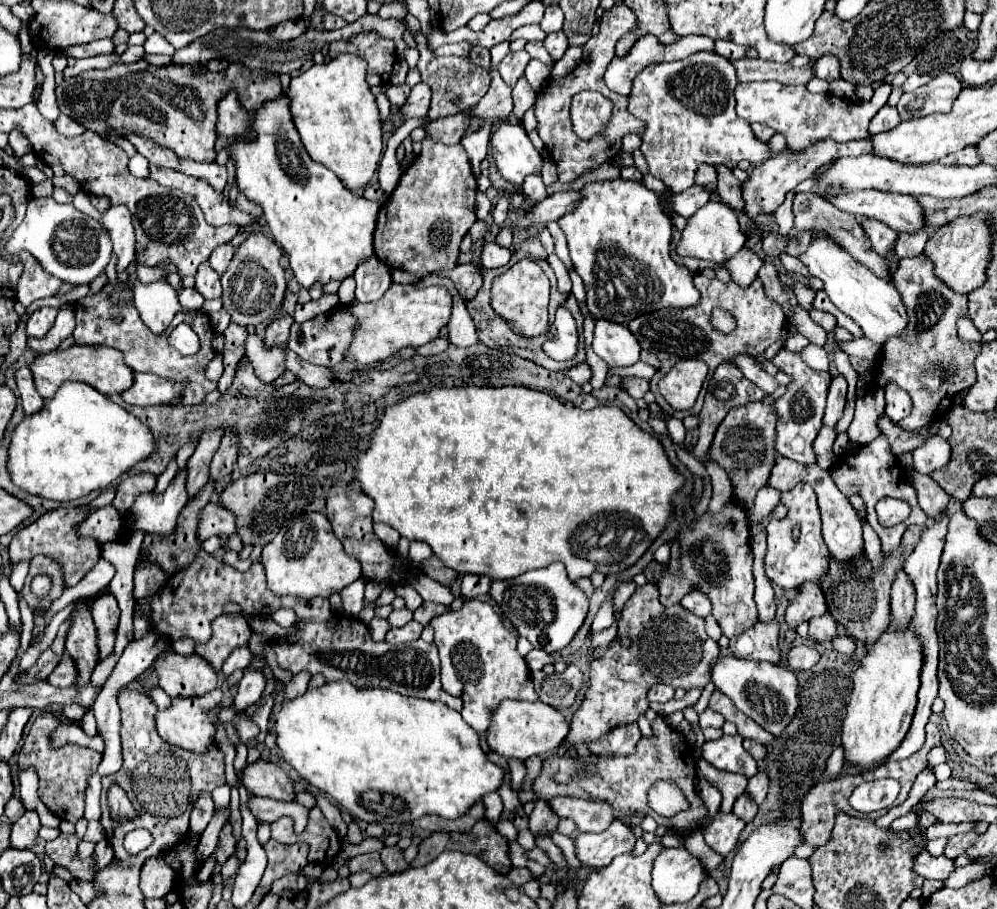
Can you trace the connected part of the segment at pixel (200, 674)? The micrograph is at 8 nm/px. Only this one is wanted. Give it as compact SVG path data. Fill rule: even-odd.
M168 651L164 657L158 657L154 671L160 687L170 697L200 697L218 687L218 673L198 655L182 657Z

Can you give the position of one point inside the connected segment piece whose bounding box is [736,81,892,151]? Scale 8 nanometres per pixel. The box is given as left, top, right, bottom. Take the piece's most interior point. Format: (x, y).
(802, 117)

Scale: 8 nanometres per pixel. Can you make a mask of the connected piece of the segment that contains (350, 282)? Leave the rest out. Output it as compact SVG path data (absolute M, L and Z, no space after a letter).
M344 279L344 283L338 289L340 305L350 305L354 299L354 279Z

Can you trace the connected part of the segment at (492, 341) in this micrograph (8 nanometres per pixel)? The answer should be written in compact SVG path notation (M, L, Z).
M516 251L513 253L513 256L518 257L518 259L511 259L509 262L509 266L501 267L500 269L486 269L482 268L482 277L484 279L484 289L472 299L472 301L468 301L468 313L470 313L470 317L474 319L474 323L476 323L476 331L478 331L478 339L484 343L484 345L488 345L488 347L492 347L492 349L502 349L502 351L514 351L516 355L520 355L520 357L524 357L524 359L530 359L530 361L534 361L534 363L538 363L538 365L542 365L542 367L546 367L546 369L550 369L550 371L564 371L564 369L570 369L572 365L576 365L576 363L580 363L580 361L584 361L584 343L582 343L582 339L580 339L580 343L578 343L578 353L576 353L576 357L572 359L572 361L564 361L564 363L558 363L558 361L554 361L554 359L550 359L548 355L544 355L542 353L542 345L548 338L546 335L534 337L534 339L522 339L522 337L516 337L512 331L510 331L510 327L506 325L506 321L498 315L492 309L490 303L490 288L492 286L493 279L505 271L509 269L513 264L515 264L518 260L524 258L524 254L522 251Z

